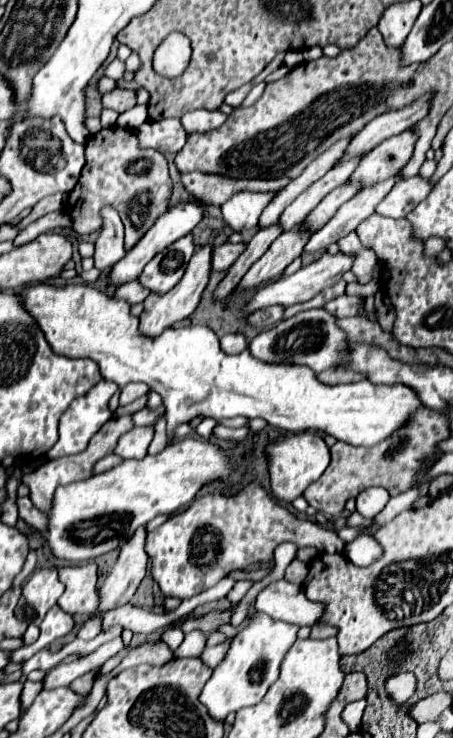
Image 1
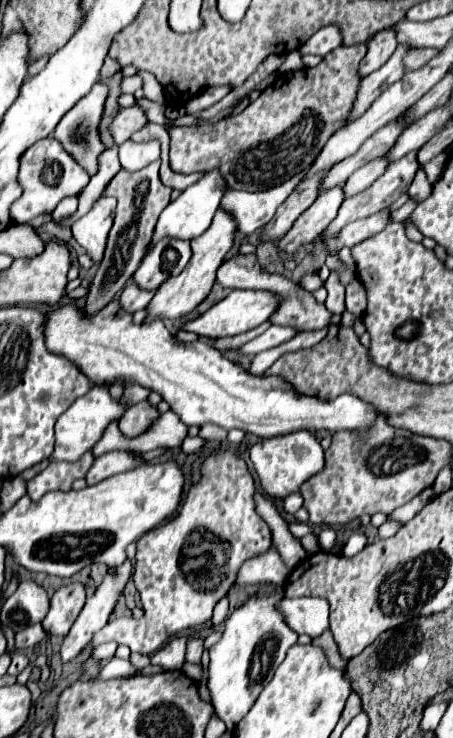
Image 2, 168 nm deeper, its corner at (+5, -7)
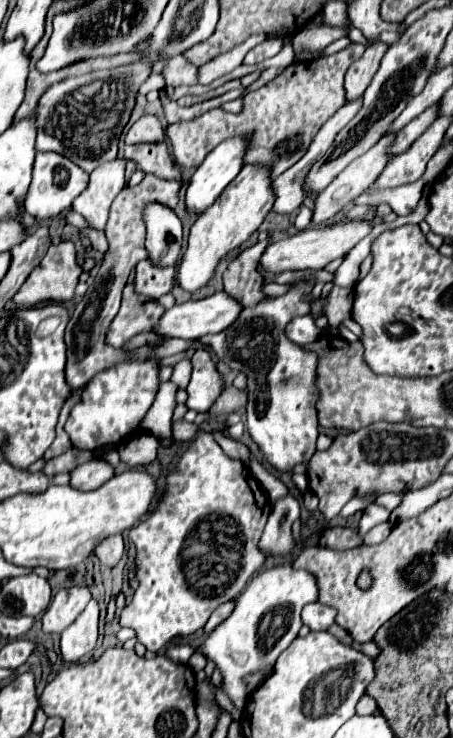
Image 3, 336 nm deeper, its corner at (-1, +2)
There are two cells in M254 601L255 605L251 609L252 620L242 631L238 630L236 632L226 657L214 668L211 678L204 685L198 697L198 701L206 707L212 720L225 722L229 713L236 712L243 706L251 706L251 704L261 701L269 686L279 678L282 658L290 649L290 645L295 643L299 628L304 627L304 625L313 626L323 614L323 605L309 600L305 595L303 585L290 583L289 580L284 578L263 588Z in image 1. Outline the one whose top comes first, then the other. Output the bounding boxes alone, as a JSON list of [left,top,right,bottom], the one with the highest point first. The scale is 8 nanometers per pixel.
[[251,578,323,627],[198,613,299,722]]

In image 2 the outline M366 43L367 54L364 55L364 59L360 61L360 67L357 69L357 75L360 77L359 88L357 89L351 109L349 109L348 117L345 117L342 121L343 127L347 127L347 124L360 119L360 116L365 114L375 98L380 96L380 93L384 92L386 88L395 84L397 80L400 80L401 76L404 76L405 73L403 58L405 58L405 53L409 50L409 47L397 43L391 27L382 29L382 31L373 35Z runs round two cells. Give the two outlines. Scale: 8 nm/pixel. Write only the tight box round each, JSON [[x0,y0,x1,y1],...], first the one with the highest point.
[[357,27,397,79],[342,44,409,127]]

